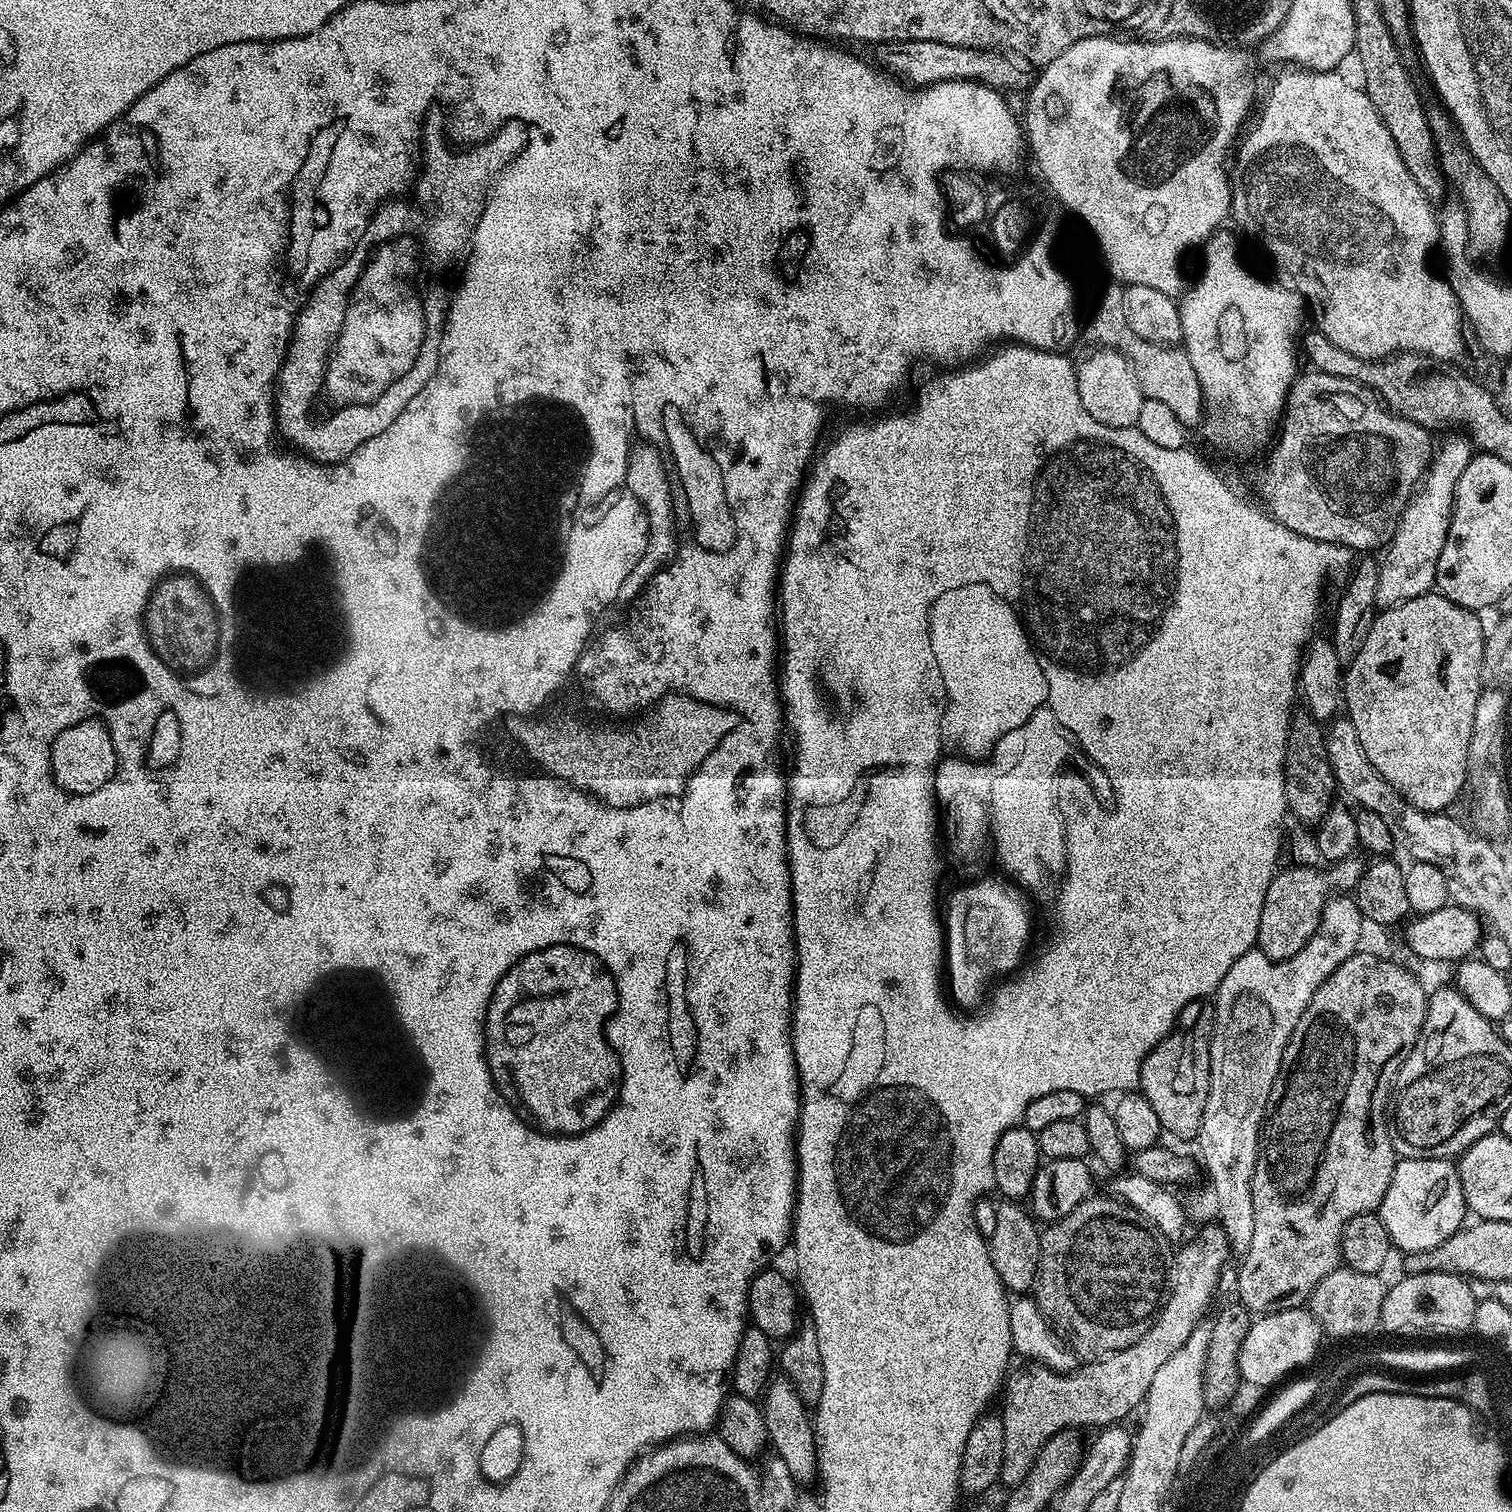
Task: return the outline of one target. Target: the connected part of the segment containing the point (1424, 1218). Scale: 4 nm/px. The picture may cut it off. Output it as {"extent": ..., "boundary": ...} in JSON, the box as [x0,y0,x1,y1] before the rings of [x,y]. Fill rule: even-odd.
{"extent":[1378,1159,1466,1253],"boundary":[[[1397,1159],[1396,1169],[1390,1178],[1390,1186],[1382,1198],[1378,1215],[1386,1234],[1392,1239],[1393,1249],[1401,1253],[1425,1252],[1434,1246],[1442,1246],[1465,1223],[1466,1205],[1460,1182],[1460,1169],[1451,1159],[1446,1160],[1405,1160]]]}

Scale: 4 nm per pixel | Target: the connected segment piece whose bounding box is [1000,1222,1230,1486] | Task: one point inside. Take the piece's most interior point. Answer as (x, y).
(1040, 1403)

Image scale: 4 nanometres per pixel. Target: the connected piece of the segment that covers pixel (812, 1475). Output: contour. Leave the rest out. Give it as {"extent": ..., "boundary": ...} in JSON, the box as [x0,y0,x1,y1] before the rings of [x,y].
{"extent":[762,1374,818,1486],"boundary":[[[783,1374],[769,1379],[768,1387],[764,1390],[762,1407],[766,1418],[766,1430],[770,1441],[770,1448],[775,1455],[790,1466],[790,1474],[797,1485],[805,1486],[818,1476],[818,1457],[816,1455],[816,1433],[814,1420],[810,1415],[809,1405],[798,1398],[798,1390]]]}

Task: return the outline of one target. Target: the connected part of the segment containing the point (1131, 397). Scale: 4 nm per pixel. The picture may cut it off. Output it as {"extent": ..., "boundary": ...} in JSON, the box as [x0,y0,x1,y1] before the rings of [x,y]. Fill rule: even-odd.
{"extent":[1076,348,1144,430],"boundary":[[[1113,348],[1098,351],[1079,361],[1076,372],[1076,389],[1083,408],[1096,422],[1113,430],[1132,428],[1141,414],[1144,395],[1137,381],[1136,371],[1124,353]]]}

